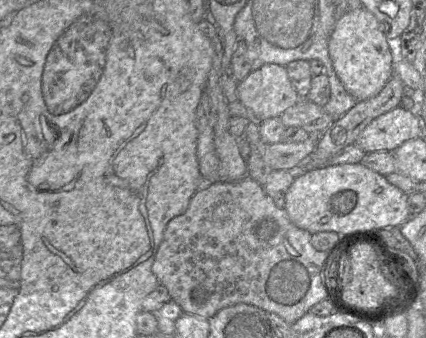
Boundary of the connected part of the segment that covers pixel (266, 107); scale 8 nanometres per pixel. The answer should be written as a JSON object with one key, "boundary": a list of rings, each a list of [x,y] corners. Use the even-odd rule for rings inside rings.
{"boundary":[[[266,64],[250,72],[239,82],[237,95],[238,101],[250,109],[259,122],[281,116],[301,99],[289,80],[287,69],[278,64]]]}

